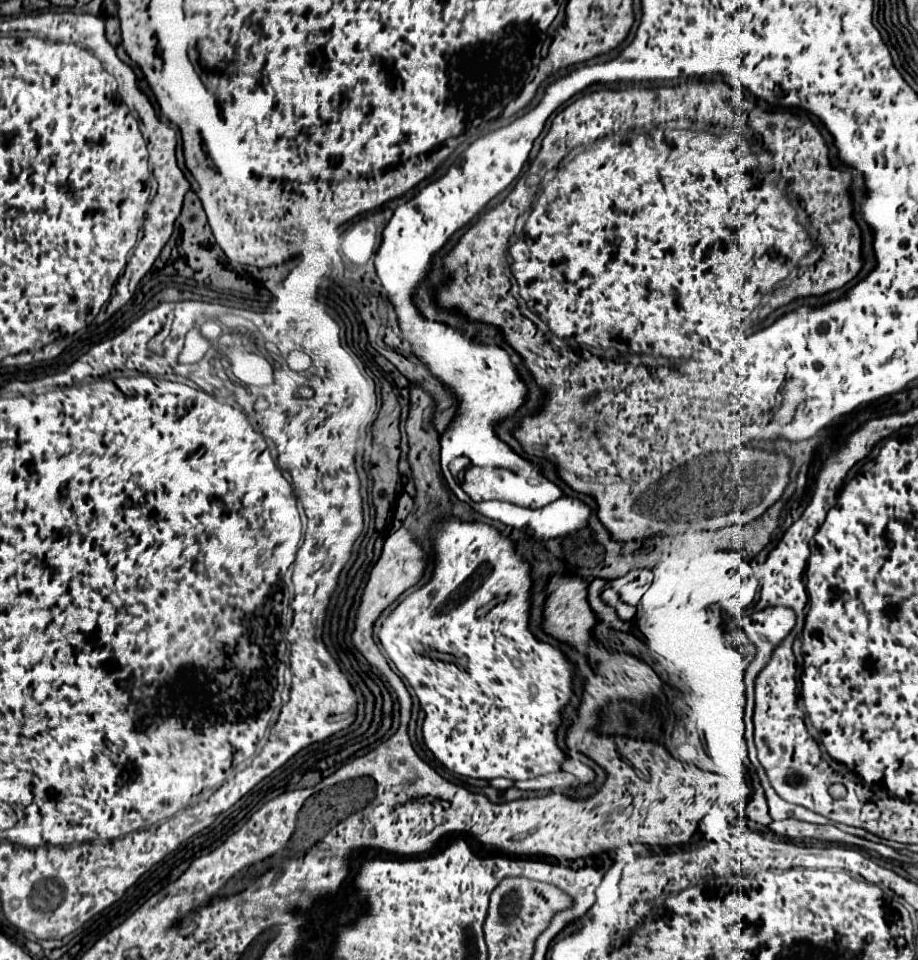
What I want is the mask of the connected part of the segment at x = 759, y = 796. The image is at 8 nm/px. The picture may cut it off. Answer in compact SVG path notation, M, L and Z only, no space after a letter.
M754 786L754 794L748 802L748 818L758 822L758 824L770 824L772 818L768 814L768 804L766 804L766 798L764 798L764 790L762 786Z

